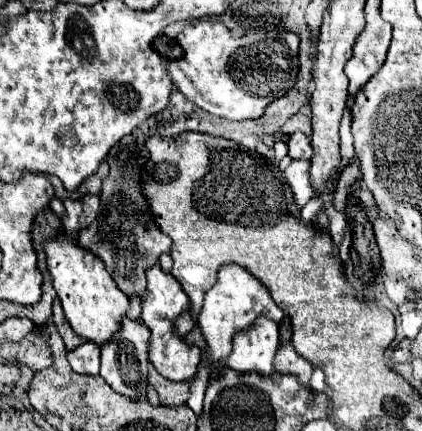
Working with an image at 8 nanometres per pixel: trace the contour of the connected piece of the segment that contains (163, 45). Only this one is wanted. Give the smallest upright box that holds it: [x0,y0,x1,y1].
[153,35,183,60]

